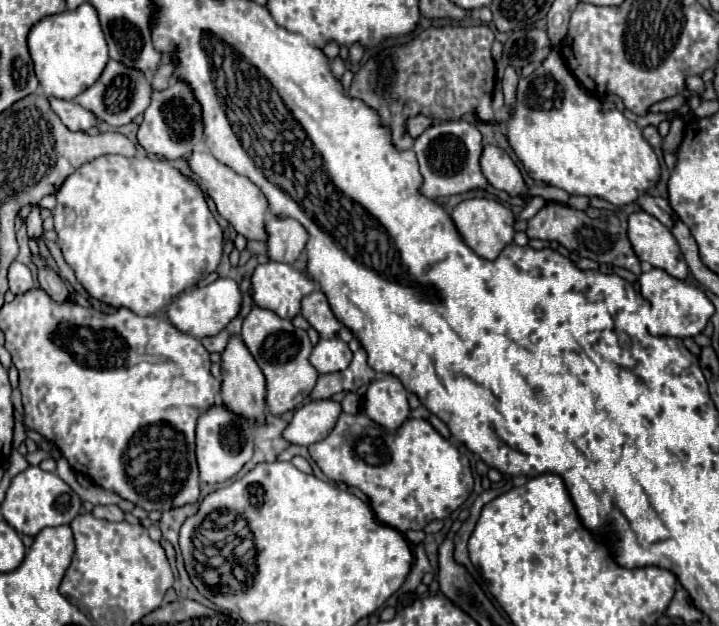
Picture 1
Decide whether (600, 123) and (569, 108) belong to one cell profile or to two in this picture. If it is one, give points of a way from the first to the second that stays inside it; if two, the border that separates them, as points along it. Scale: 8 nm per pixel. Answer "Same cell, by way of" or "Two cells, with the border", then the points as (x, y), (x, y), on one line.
Same cell, by way of (586, 115)

